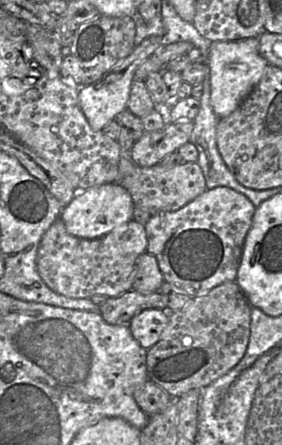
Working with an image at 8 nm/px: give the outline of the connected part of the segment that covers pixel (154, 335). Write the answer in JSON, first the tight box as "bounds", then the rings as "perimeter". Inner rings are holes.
{"bounds":[127,308,170,349],"perimeter":[[[150,308],[134,315],[127,324],[134,339],[145,349],[153,346],[167,326],[170,312]]]}

